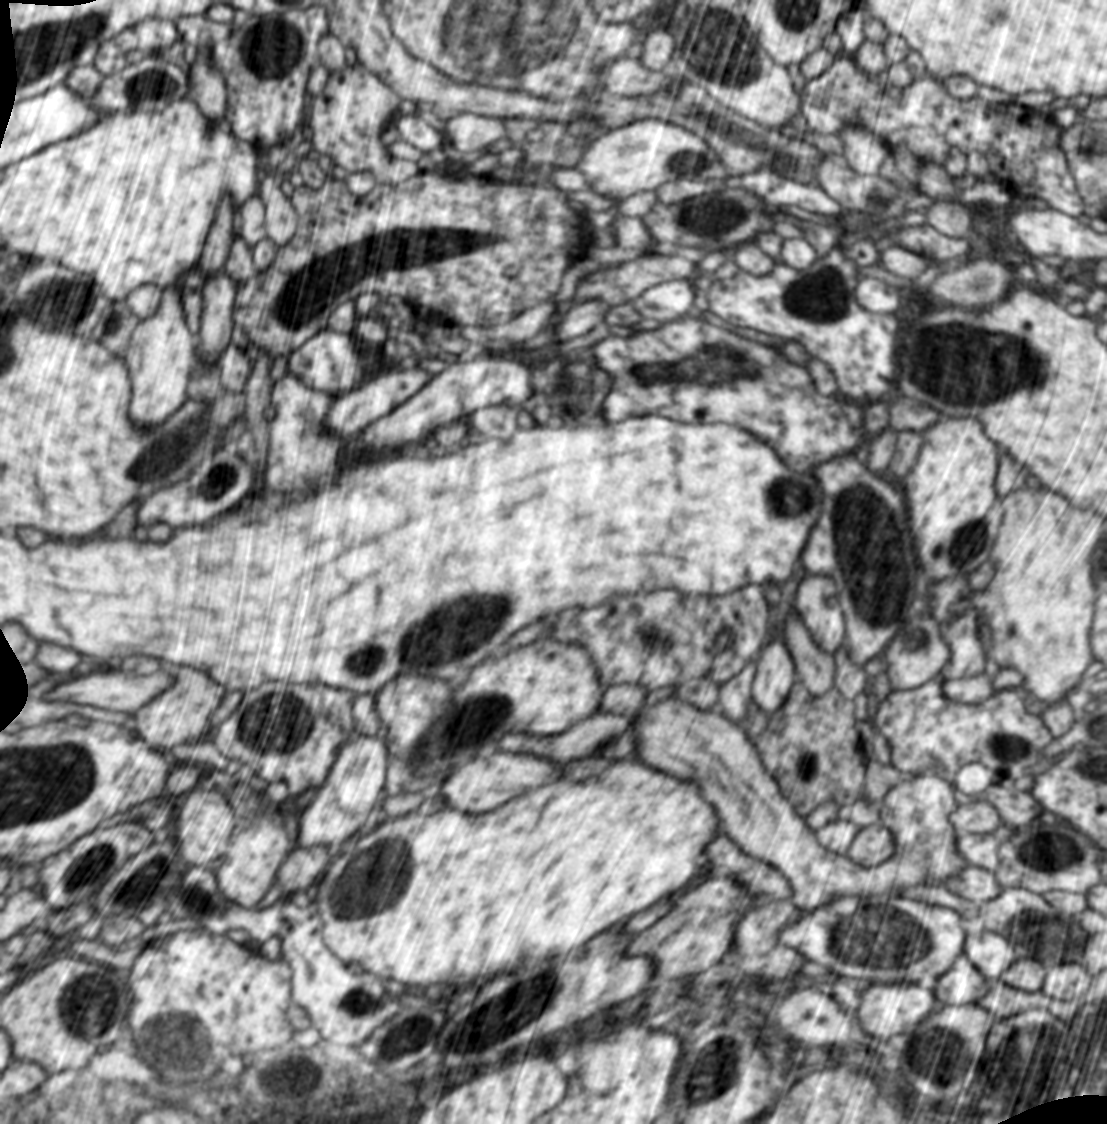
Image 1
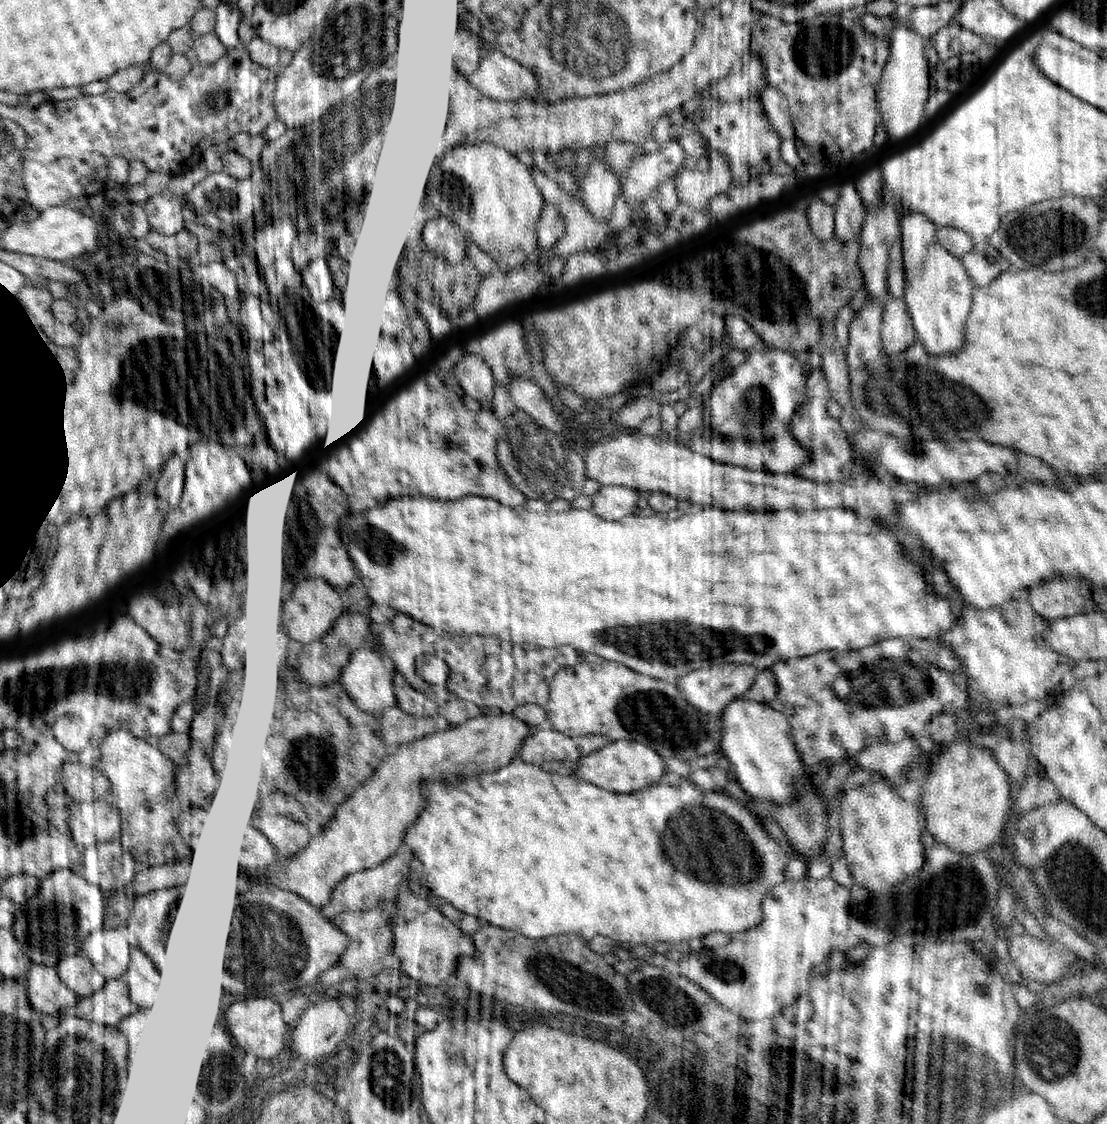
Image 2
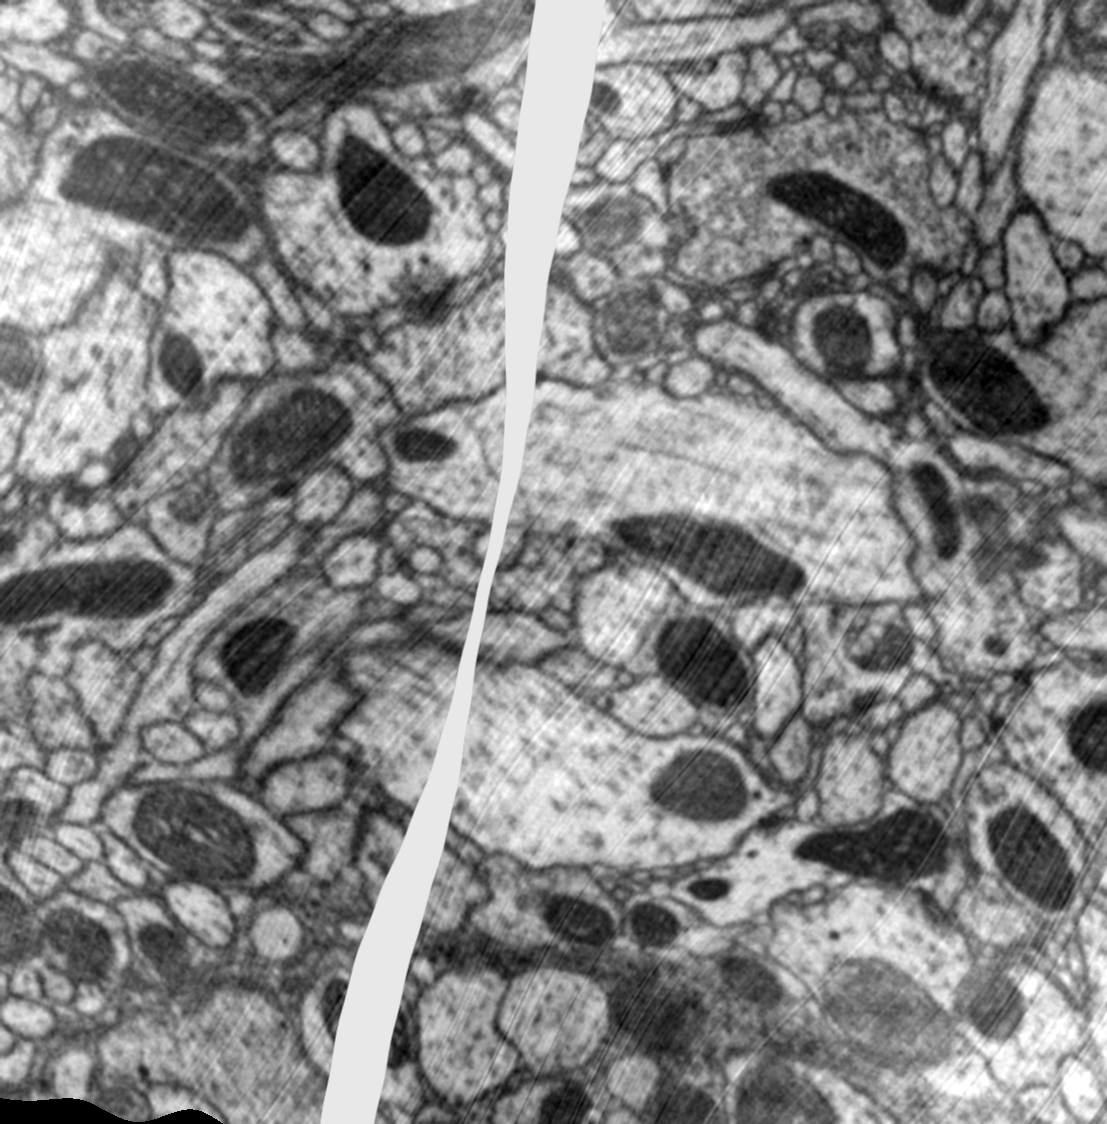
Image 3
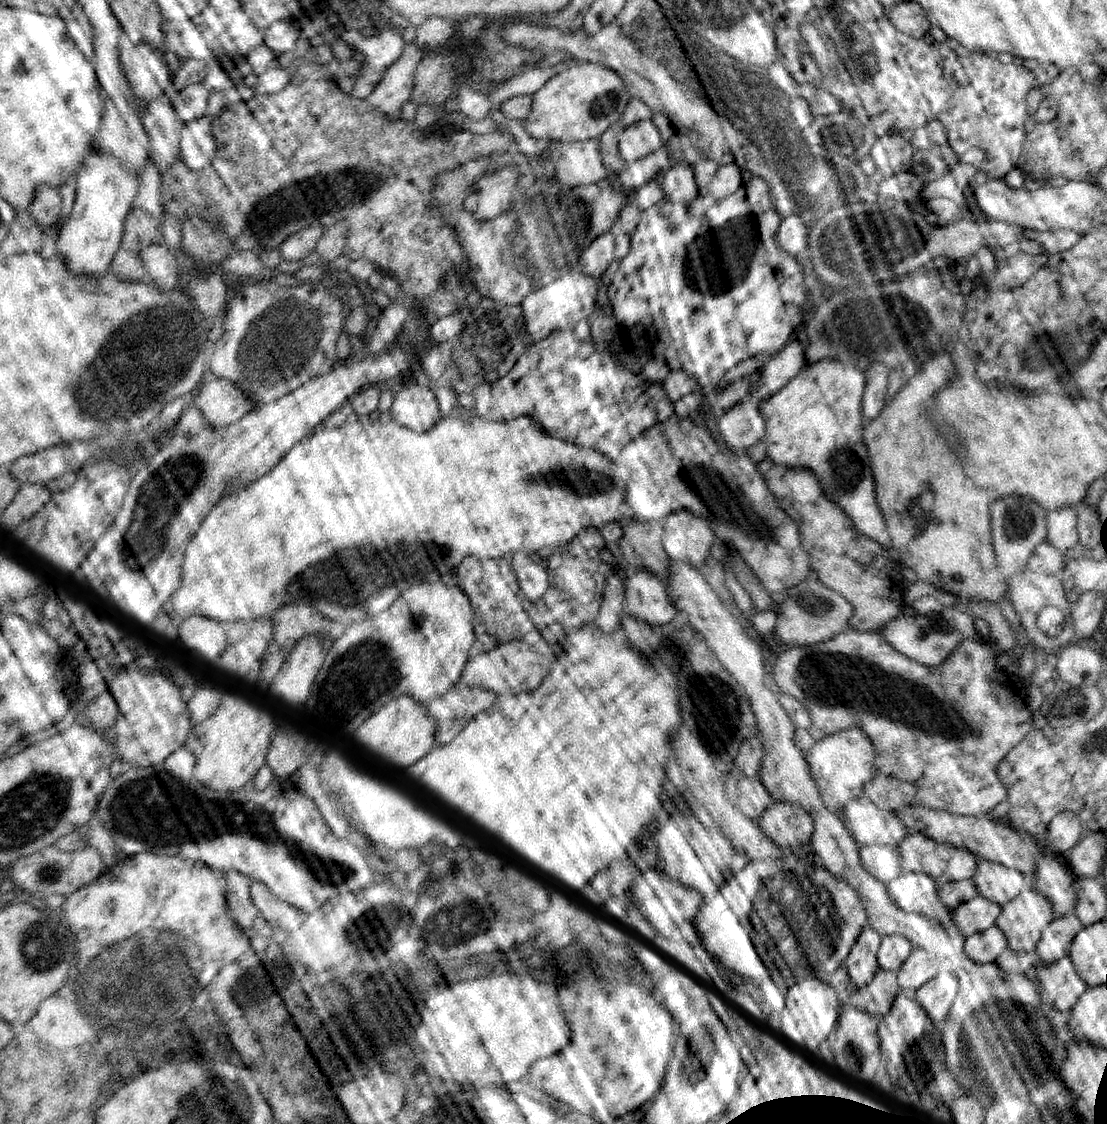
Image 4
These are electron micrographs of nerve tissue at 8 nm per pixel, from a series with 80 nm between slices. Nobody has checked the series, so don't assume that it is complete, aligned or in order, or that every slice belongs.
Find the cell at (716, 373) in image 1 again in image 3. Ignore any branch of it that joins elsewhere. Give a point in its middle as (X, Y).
(497, 336)

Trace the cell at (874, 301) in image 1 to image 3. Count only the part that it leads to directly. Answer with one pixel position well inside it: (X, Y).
(296, 149)

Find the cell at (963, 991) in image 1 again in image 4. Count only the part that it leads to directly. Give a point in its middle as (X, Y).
(862, 962)

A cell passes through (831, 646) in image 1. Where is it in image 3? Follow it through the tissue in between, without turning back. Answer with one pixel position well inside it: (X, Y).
(325, 492)

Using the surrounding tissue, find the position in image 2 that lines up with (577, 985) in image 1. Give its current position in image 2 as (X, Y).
(498, 964)

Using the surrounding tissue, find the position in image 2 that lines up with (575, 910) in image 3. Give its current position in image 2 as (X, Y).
(586, 980)

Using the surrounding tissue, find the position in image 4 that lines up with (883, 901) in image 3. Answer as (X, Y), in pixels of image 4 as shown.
(167, 870)

